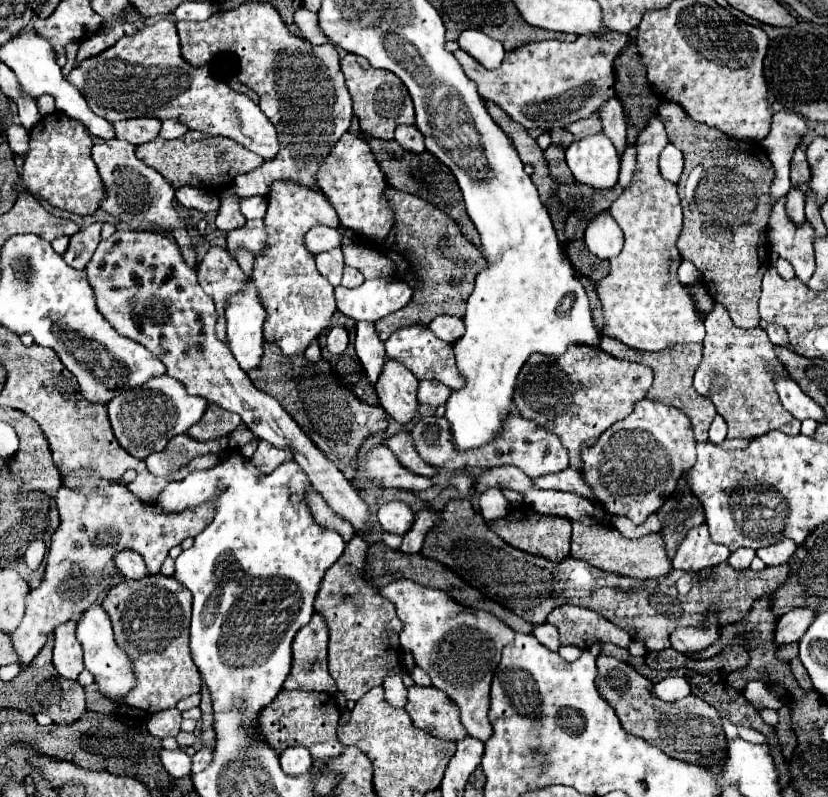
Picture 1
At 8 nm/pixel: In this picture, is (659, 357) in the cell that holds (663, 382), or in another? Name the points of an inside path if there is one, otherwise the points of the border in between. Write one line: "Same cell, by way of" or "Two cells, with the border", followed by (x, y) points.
Same cell, by way of (663, 370)

